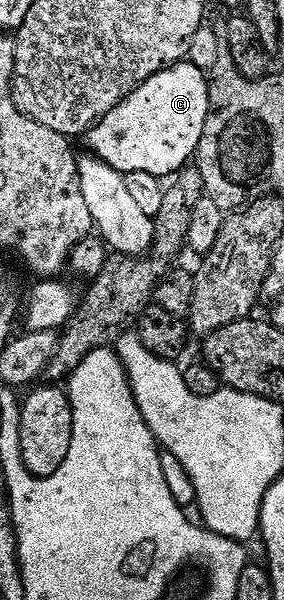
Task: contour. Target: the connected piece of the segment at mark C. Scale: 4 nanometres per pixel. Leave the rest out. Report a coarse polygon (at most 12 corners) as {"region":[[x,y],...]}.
{"region":[[205,69],[144,80],[85,135],[120,175],[177,175],[210,111]]}

